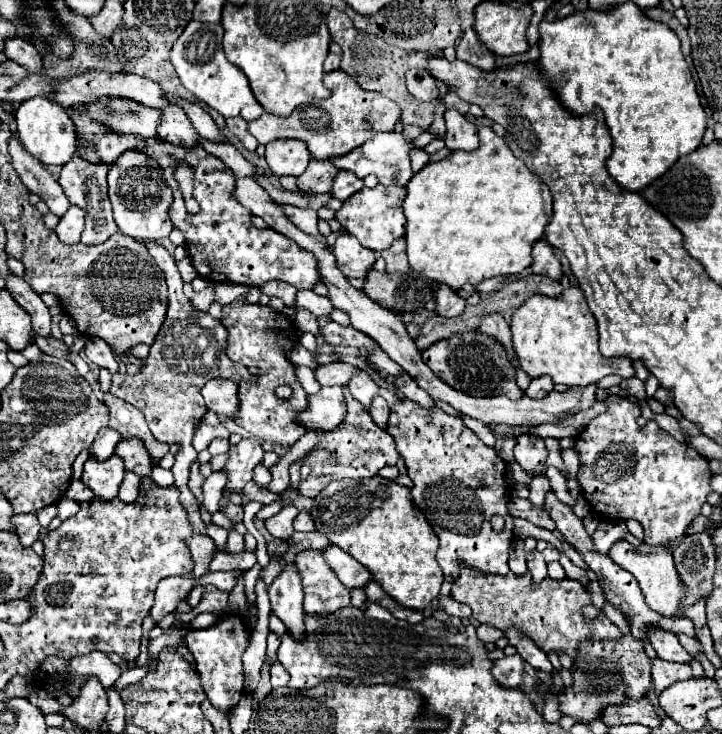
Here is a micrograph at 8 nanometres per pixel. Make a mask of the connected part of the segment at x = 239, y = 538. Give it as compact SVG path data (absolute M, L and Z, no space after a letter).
M231 530L229 532L226 548L228 552L233 554L237 554L244 551L244 537L235 530Z

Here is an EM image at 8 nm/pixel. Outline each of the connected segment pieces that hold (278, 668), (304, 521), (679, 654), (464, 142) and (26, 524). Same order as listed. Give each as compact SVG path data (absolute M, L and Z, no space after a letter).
M275 662L275 664L271 666L271 686L273 686L273 688L279 688L279 686L287 686L287 682L289 682L287 670L285 670L279 662Z
M299 512L299 516L295 518L295 524L293 524L293 526L295 526L295 530L299 530L299 532L313 532L313 530L315 530L309 512Z
M655 632L651 636L651 644L659 658L667 662L679 662L679 664L691 664L695 658L679 644L677 636L673 632Z
M445 110L447 148L449 150L477 150L477 126L471 124L459 110Z
M16 514L11 516L11 524L15 526L15 532L19 536L19 542L27 548L31 546L39 534L41 534L41 526L35 514Z

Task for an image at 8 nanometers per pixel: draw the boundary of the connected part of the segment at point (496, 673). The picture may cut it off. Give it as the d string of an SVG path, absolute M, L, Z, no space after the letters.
M517 654L503 656L501 660L493 662L493 668L491 668L491 676L503 688L517 688L521 682L521 674L523 674L523 658Z

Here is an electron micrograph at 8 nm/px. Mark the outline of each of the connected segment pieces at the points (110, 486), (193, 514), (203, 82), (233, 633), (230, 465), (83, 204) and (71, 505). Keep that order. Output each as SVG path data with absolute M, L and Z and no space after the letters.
M111 456L111 460L107 460L103 464L99 464L97 460L87 460L81 480L97 496L103 496L103 500L109 502L109 500L113 500L117 496L123 478L125 478L123 462L117 456Z
M145 244L155 258L155 262L163 268L167 286L169 286L169 310L167 318L163 322L163 330L159 330L159 336L155 344L151 346L151 352L145 360L145 366L141 366L141 372L135 376L129 376L127 372L117 372L113 376L111 394L125 400L127 404L139 408L151 428L151 434L155 440L163 444L181 444L179 456L175 456L175 464L171 472L175 474L175 484L181 492L181 504L187 510L193 534L207 534L205 524L199 514L199 502L187 488L189 482L189 466L197 458L197 452L191 446L191 438L195 428L201 424L201 418L205 416L205 404L201 396L201 388L205 382L213 378L225 378L227 366L227 328L211 318L207 312L197 310L191 300L183 294L183 280L177 270L175 260L169 256L169 252L159 244Z
M191 20L191 24L187 24L183 36L179 36L175 48L171 50L171 62L181 78L181 84L225 118L231 116L259 118L263 114L263 106L255 100L247 76L225 60L225 54L221 50L221 40L223 40L221 24L209 24L199 20Z
M227 618L219 620L215 626L207 630L189 630L185 636L187 648L195 658L195 668L201 676L203 690L207 694L207 700L221 712L231 712L239 698L243 696L243 664L241 656L245 648L249 646L249 632L243 628L241 618Z
M245 438L237 446L231 446L229 458L223 466L223 472L227 474L229 480L223 492L227 494L241 492L243 486L253 478L253 468L263 460L263 454L265 454L263 448L251 438Z
M75 154L61 170L59 184L69 198L73 206L79 206L85 210L85 230L81 234L81 242L91 246L91 244L103 244L117 232L117 224L113 220L111 212L111 202L107 196L107 166L105 164L91 164L85 160L79 160L79 154Z
M61 498L61 500L57 502L57 508L59 508L59 518L65 520L65 518L71 518L71 516L77 514L79 502L73 502L73 500L69 500L69 498Z

